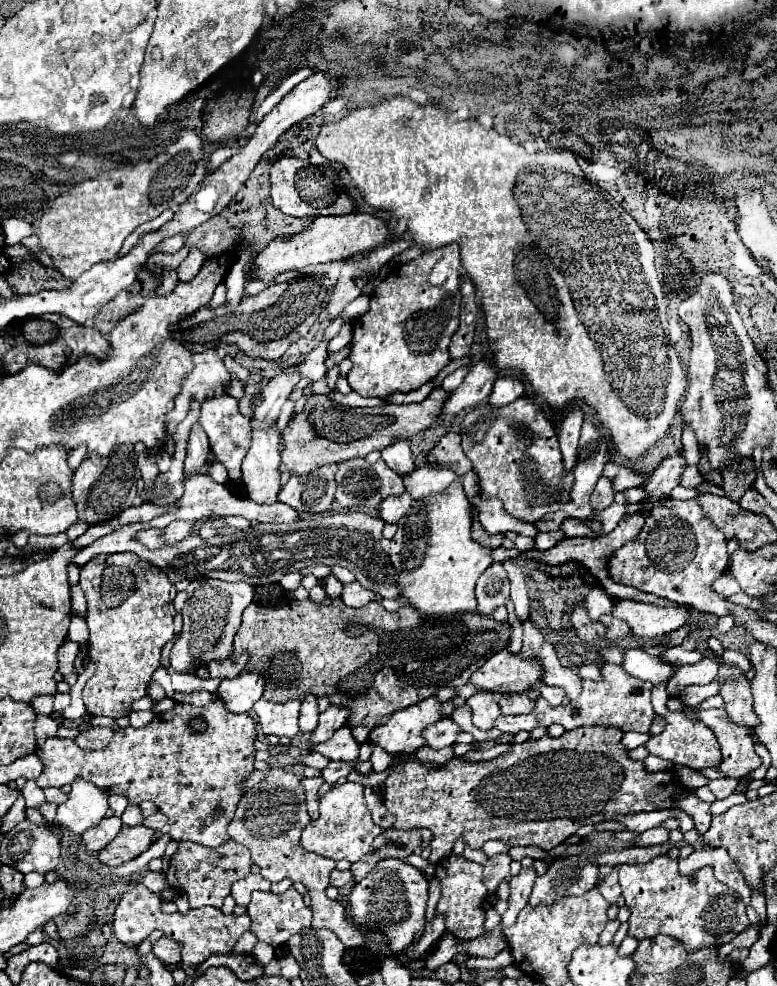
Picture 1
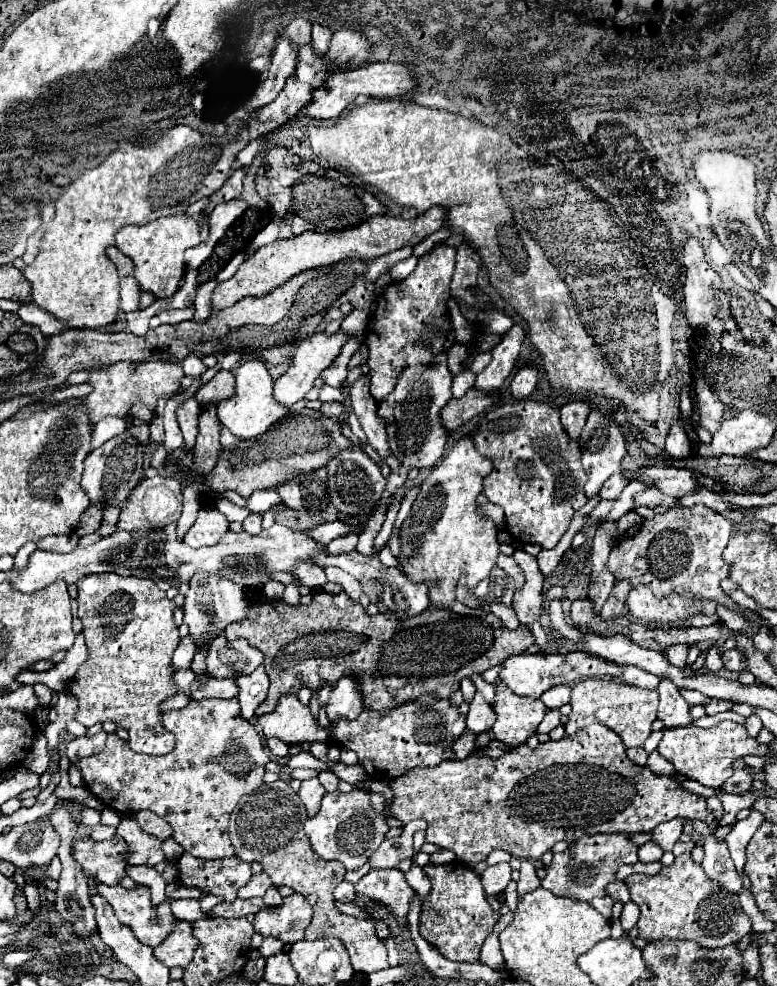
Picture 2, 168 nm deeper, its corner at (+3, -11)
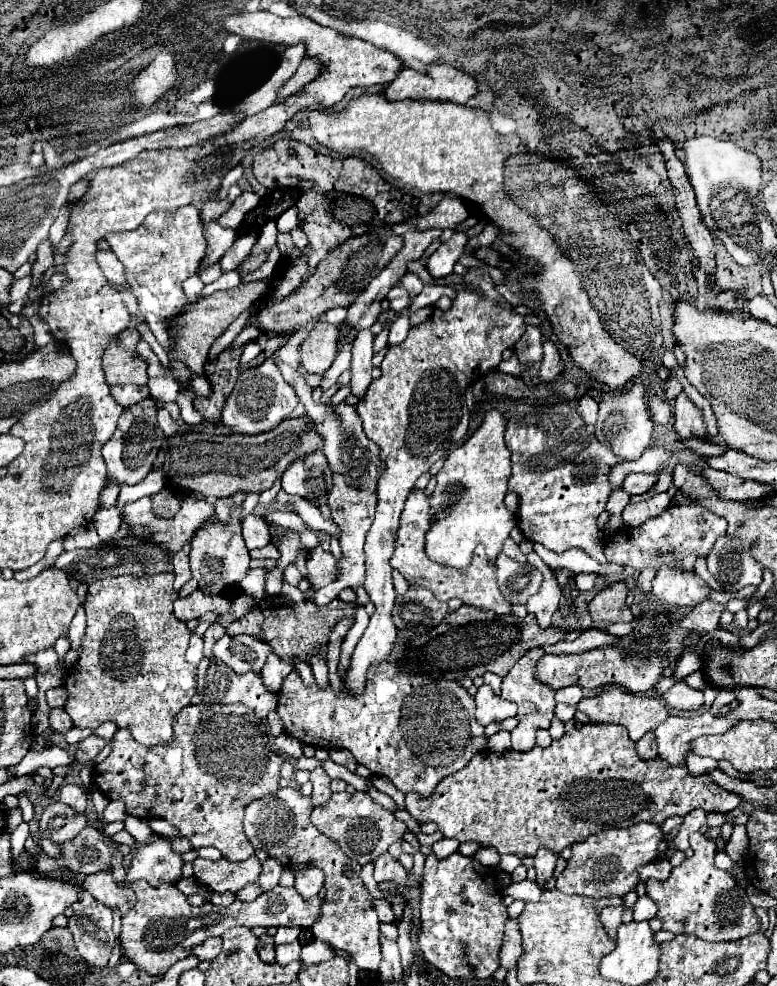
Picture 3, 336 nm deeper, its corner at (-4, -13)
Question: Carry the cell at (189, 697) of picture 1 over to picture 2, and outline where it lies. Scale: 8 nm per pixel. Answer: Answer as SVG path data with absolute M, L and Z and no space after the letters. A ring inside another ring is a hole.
M181 669L181 671L175 671L175 675L173 675L173 683L177 687L177 693L183 693L187 699L191 699L189 689L191 689L193 677L195 677L195 673L191 669Z

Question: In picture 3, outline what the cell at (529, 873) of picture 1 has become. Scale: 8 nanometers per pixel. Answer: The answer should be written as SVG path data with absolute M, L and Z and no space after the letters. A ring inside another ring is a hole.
M540 847L538 853L534 855L534 867L536 867L536 883L544 887L544 883L552 877L554 867L558 861L558 853L554 853L548 847Z

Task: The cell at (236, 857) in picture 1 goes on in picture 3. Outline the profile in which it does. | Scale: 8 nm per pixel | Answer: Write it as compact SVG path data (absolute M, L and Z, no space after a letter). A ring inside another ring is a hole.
M256 855L238 863L232 863L228 859L208 861L200 857L194 861L196 881L214 893L226 893L226 891L236 893L244 885L256 881L260 871L262 871L262 863Z

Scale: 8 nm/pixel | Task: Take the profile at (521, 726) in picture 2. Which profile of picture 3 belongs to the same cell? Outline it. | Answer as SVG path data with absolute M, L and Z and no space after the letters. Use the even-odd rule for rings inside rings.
M530 649L526 655L522 655L520 661L510 669L510 673L502 681L502 697L508 701L514 701L518 705L518 721L520 725L512 731L512 749L516 751L528 751L536 745L536 731L538 729L548 729L550 721L554 717L554 689L546 683L542 683L536 677L536 661L546 655L544 649Z

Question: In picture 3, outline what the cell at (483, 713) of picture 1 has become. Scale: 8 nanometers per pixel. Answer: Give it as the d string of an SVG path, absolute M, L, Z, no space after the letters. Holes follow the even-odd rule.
M482 685L478 689L474 701L476 701L476 719L484 727L490 725L492 721L504 721L508 717L516 717L516 703L494 695L488 685Z

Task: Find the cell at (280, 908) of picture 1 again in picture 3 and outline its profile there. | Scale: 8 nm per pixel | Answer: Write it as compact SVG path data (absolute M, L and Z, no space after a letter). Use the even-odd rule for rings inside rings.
M306 865L304 869L294 873L296 881L300 881L300 895L304 895L306 899L312 895L318 895L318 891L324 885L324 873L322 869L314 867L314 865Z

